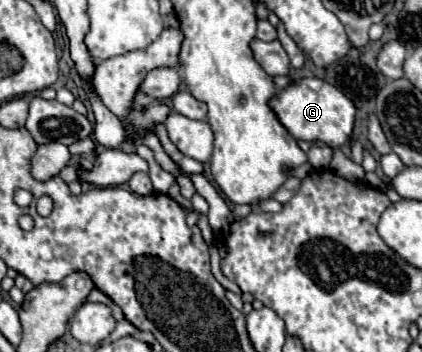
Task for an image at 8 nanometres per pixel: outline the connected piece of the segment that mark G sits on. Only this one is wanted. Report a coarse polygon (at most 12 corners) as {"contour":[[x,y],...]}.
{"contour":[[303,78],[271,100],[297,140],[341,148],[357,108],[341,90]]}

